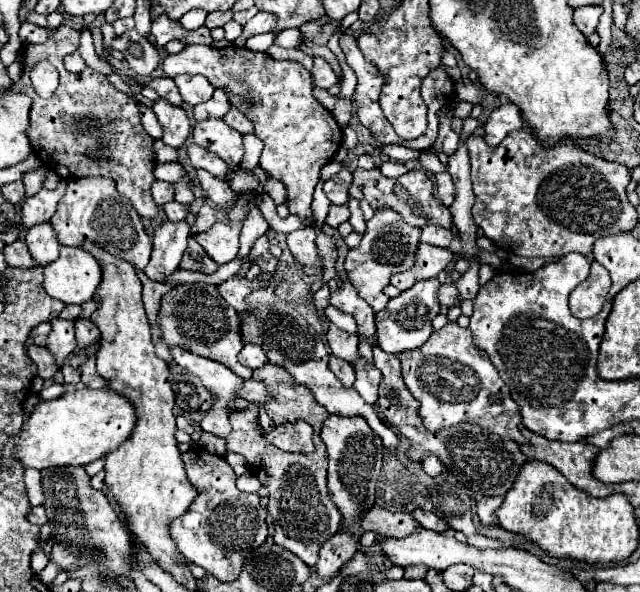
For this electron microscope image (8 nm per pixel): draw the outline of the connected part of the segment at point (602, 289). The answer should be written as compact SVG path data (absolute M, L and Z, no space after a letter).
M593 260L590 268L590 278L570 292L568 304L570 304L572 316L576 316L580 320L596 316L604 306L604 298L606 298L610 286L611 278L608 276L608 272Z

